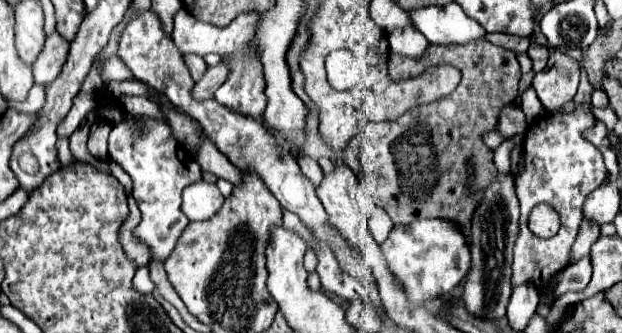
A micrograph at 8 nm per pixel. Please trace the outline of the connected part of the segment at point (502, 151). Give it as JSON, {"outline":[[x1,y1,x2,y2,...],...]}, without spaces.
{"outline":[[518,133,518,135,510,137,508,141,502,141,502,145,494,149,494,163,496,163,496,169,510,173,510,151,512,151,514,147,522,145,522,143,524,143,524,133]]}

